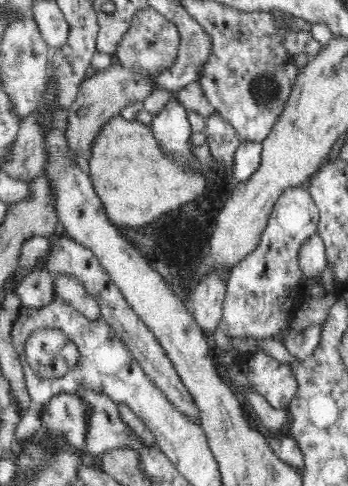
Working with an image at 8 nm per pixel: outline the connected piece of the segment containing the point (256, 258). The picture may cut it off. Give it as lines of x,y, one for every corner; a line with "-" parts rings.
304,185
287,188
281,194
272,209
269,223
263,230
257,247
247,257
238,261
238,264
231,268
231,273
228,275
227,291
219,322
219,326
228,337
271,339
281,329
288,327
289,322
285,319
292,319
293,311
297,311
308,299
305,292
307,277
300,268
298,251
305,240
318,231
319,221
319,209
316,207
310,191

